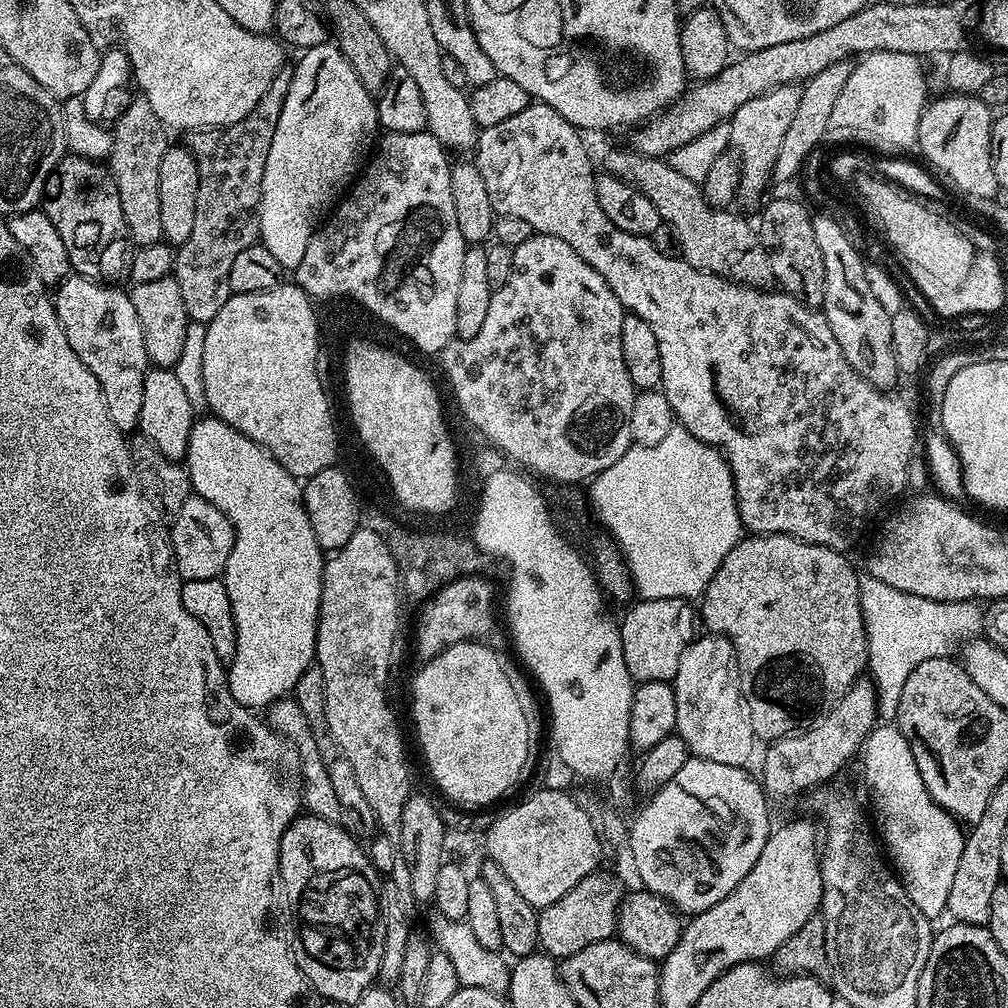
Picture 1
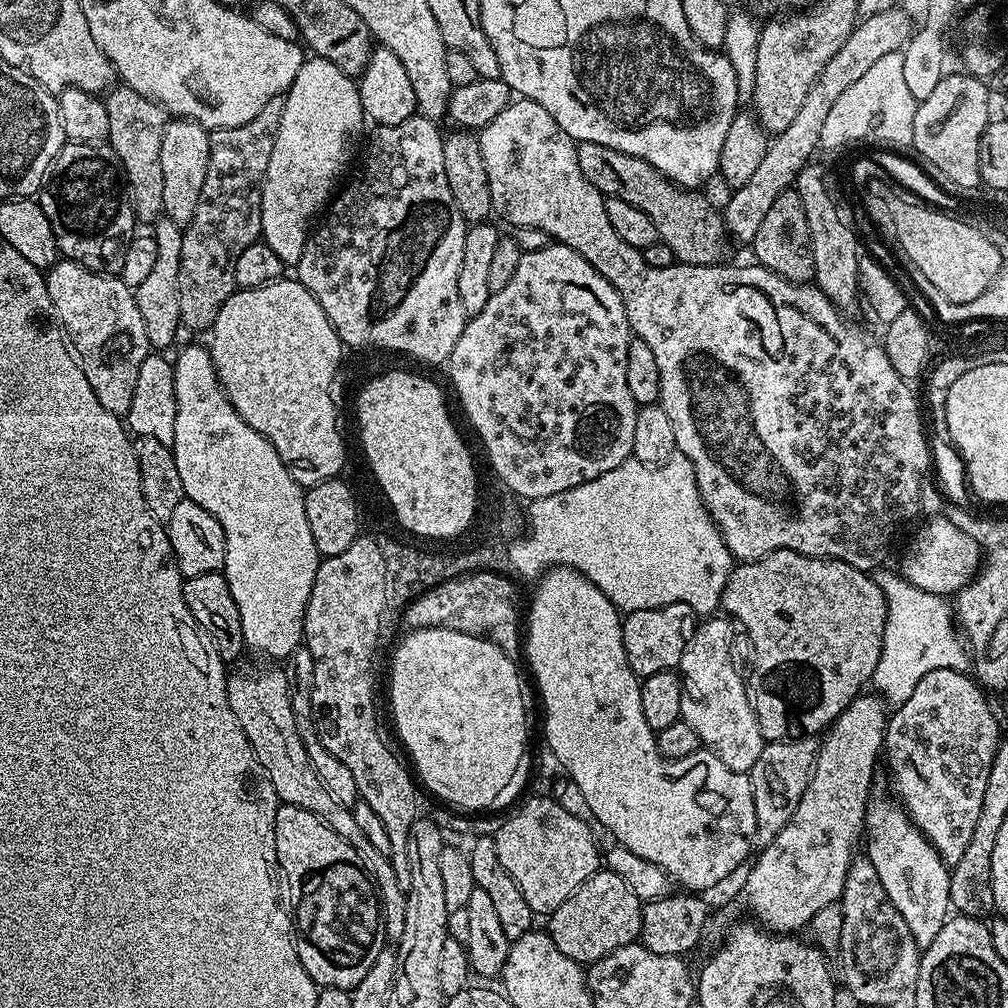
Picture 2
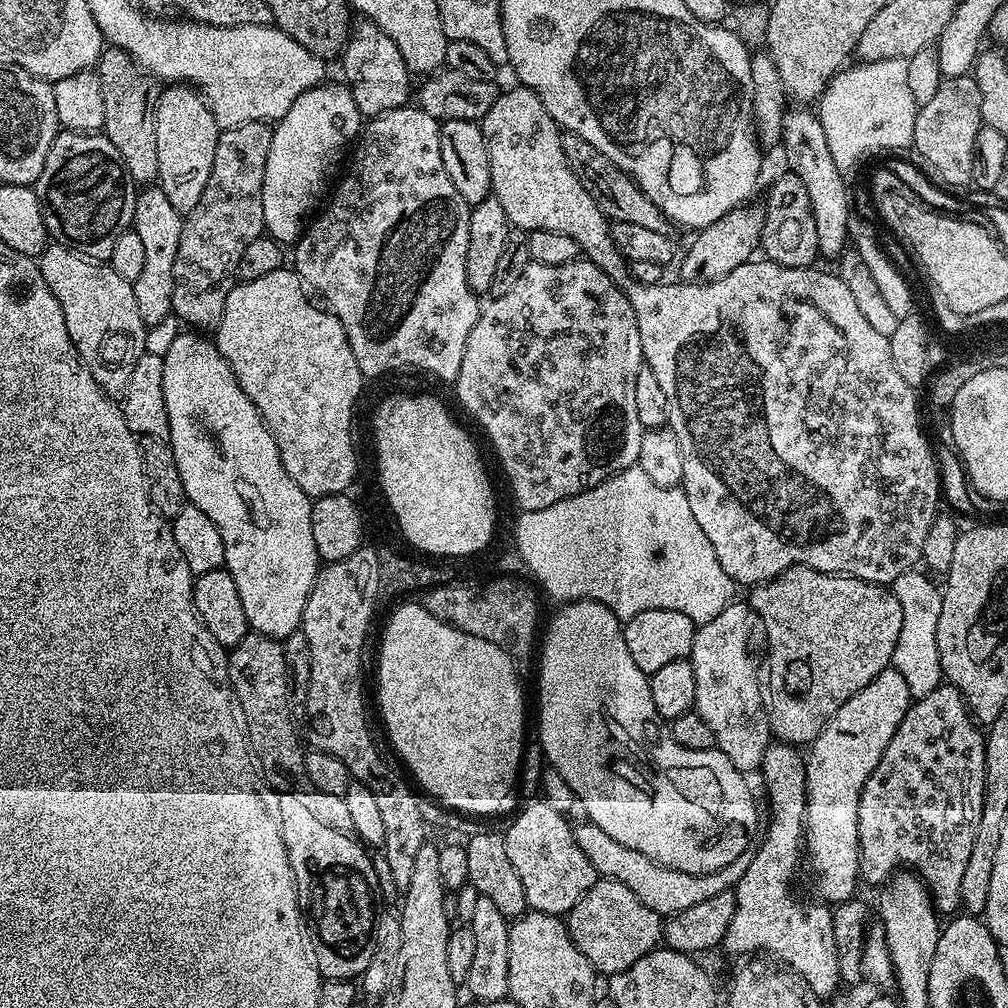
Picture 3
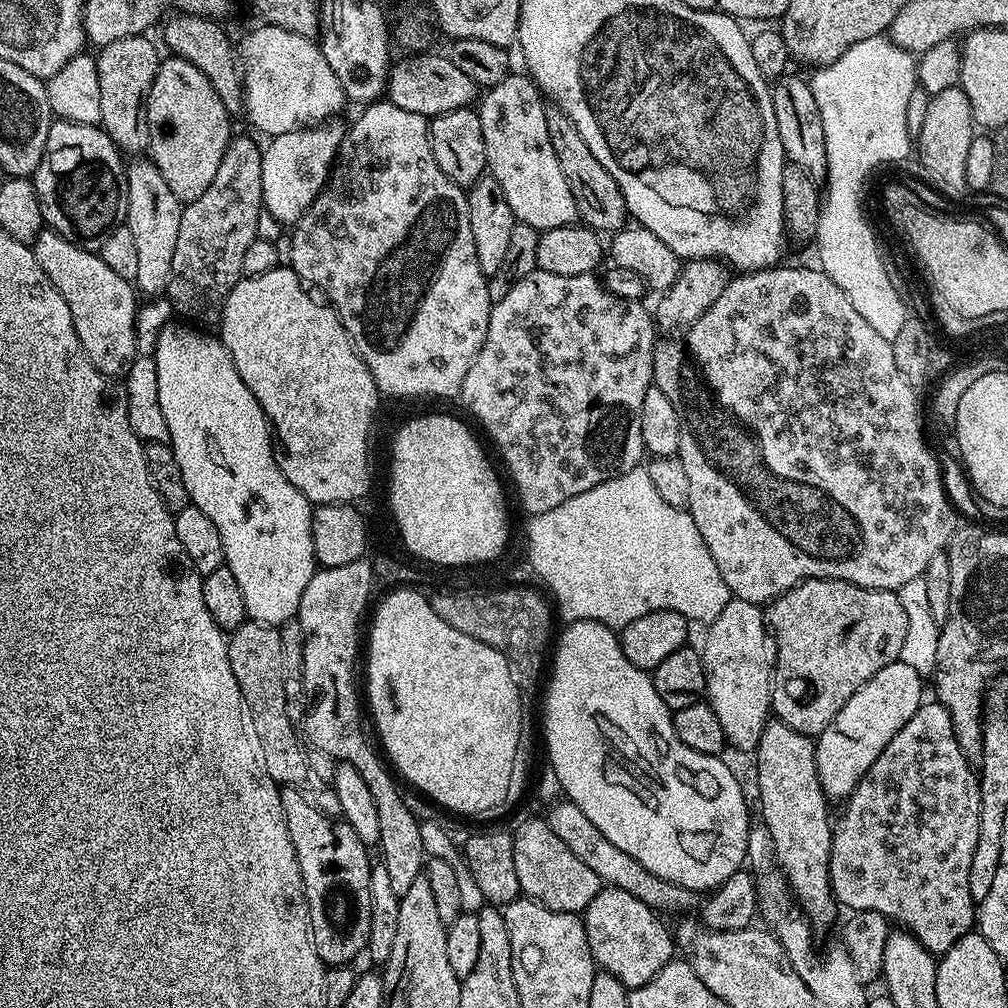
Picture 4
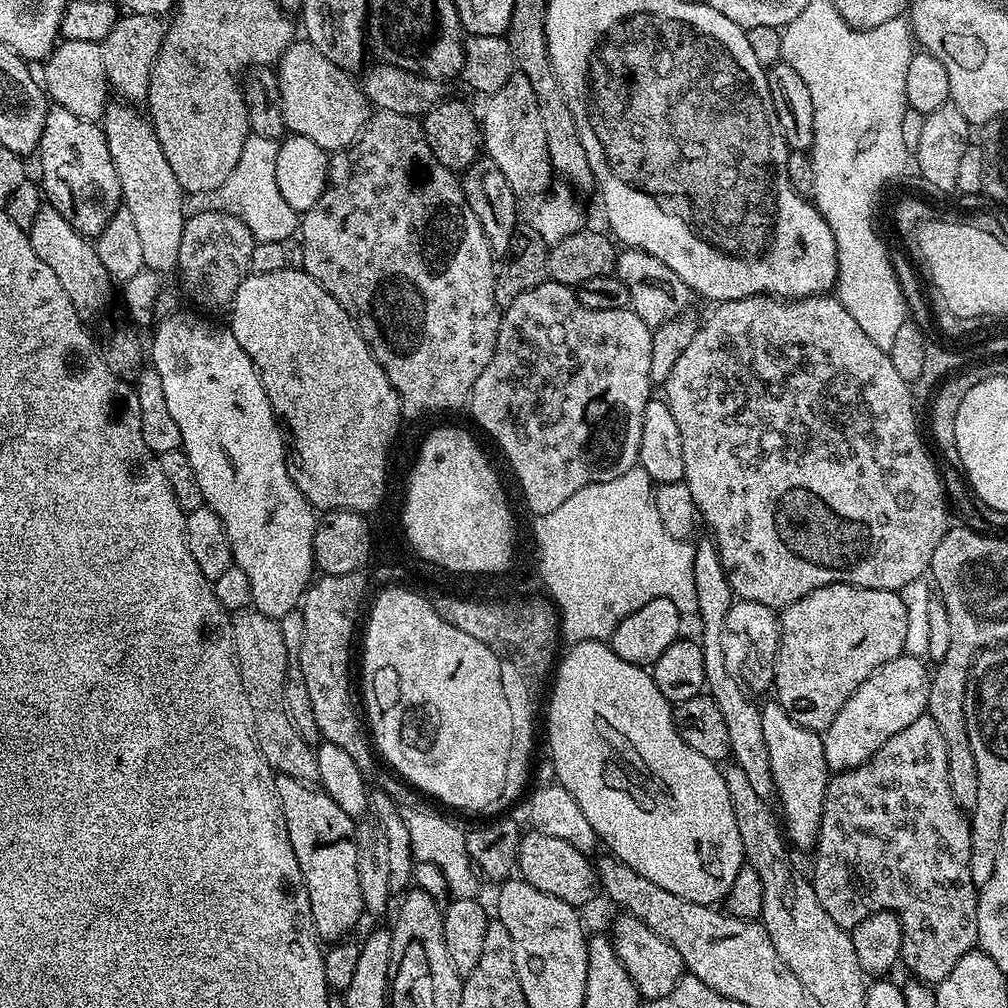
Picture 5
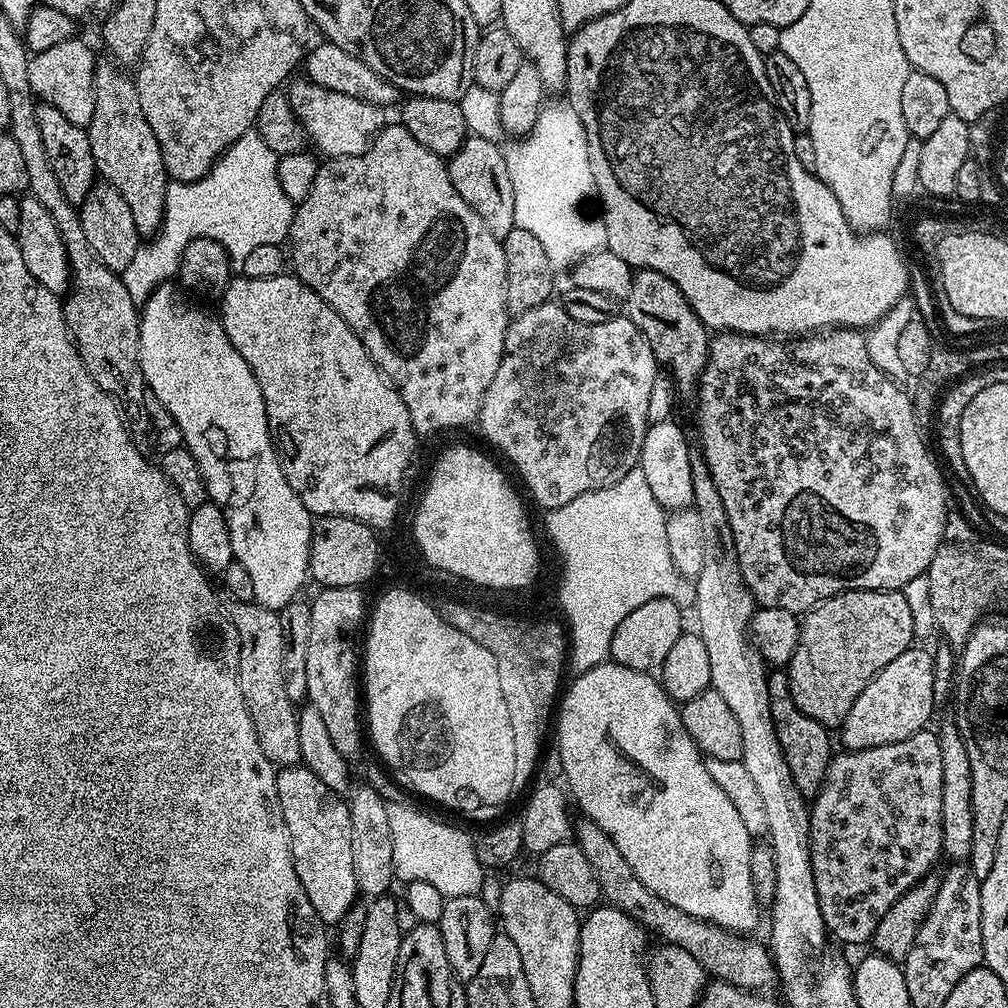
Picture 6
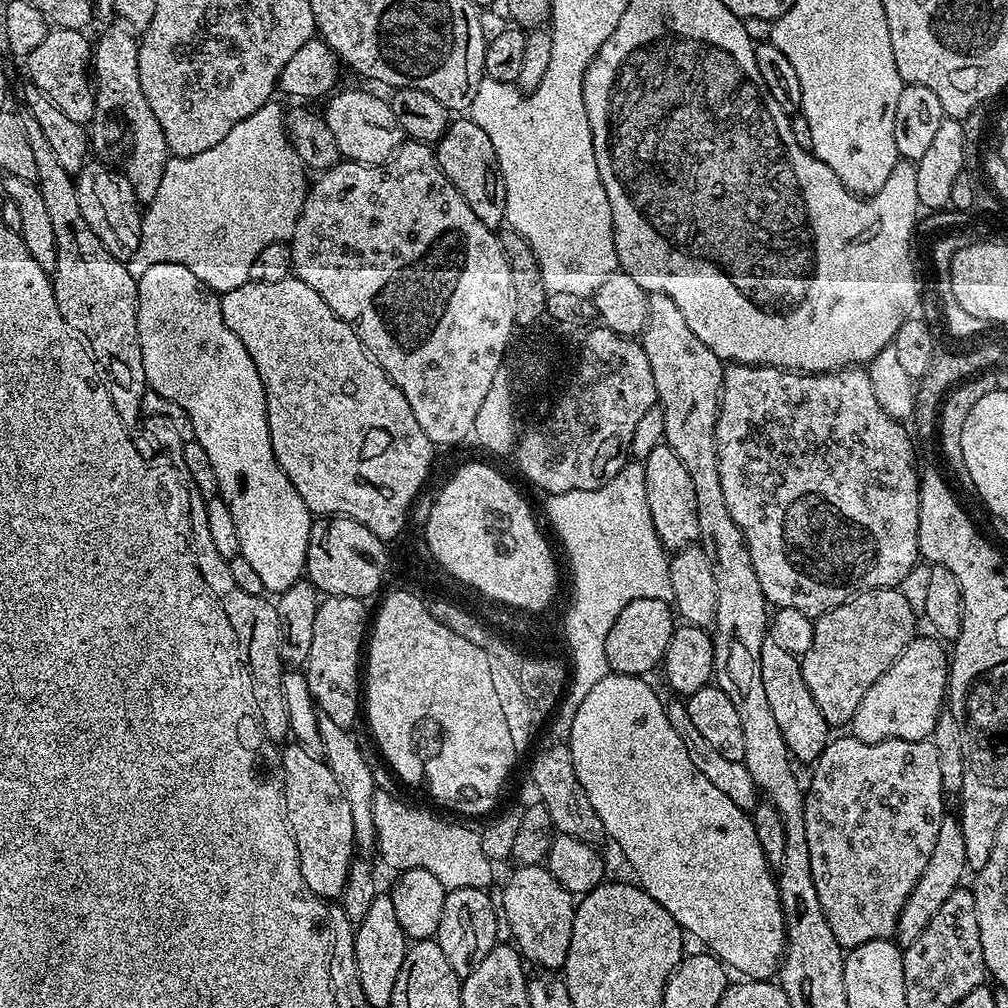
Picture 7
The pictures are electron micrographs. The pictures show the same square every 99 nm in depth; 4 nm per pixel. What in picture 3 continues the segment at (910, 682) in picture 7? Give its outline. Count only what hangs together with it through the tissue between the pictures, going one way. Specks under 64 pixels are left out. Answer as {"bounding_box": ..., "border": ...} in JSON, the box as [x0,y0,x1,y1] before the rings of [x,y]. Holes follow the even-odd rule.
{"bounding_box":[794,674,913,908],"border":[[[881,674],[874,677],[858,694],[854,694],[850,702],[843,704],[812,739],[806,752],[800,847],[794,884],[795,891],[804,902],[817,902],[832,908],[838,902],[853,899],[857,895],[855,892],[862,887],[862,851],[858,834],[858,808],[862,790],[866,782],[870,782],[870,774],[874,774],[874,766],[878,766],[882,750],[886,750],[886,742],[890,742],[900,720],[906,718],[906,710],[912,705],[913,699],[910,686],[906,686],[906,678]]]}

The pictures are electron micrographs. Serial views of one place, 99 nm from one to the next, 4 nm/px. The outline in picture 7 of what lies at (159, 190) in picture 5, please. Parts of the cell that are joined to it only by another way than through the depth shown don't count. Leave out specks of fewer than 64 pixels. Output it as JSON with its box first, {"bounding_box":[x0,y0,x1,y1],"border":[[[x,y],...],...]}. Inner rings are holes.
{"bounding_box":[90,22,170,202],"border":[[[115,22],[97,40],[90,56],[90,68],[94,73],[96,113],[90,125],[90,148],[104,160],[120,164],[122,179],[132,190],[137,201],[149,202],[162,186],[162,174],[168,165],[170,153],[158,118],[142,94],[142,82],[138,82],[138,36],[133,29]]]}

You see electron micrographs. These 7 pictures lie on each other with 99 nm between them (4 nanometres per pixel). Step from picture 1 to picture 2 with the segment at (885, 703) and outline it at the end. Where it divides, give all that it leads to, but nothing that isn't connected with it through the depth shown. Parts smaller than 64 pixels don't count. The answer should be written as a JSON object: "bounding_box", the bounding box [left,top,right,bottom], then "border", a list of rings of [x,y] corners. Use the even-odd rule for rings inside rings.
{"bounding_box":[871,571,970,710],"border":[[[895,571],[875,573],[874,579],[879,584],[886,602],[886,622],[882,634],[882,650],[878,658],[878,666],[874,670],[871,683],[876,684],[875,691],[882,697],[889,709],[895,710],[918,690],[922,678],[926,678],[934,670],[954,670],[955,672],[968,672],[970,668],[970,653],[958,631],[957,621],[954,619],[954,608],[945,597],[930,594],[926,590],[918,590],[906,577]]]}

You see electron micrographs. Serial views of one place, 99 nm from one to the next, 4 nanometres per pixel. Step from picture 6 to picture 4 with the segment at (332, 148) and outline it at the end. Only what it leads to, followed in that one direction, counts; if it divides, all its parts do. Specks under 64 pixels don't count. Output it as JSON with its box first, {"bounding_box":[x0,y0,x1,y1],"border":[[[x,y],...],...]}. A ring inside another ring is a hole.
{"bounding_box":[238,23,346,138],"border":[[[261,23],[259,27],[238,44],[244,69],[246,120],[268,138],[331,121],[335,112],[343,110],[346,97],[319,43],[273,24]]]}

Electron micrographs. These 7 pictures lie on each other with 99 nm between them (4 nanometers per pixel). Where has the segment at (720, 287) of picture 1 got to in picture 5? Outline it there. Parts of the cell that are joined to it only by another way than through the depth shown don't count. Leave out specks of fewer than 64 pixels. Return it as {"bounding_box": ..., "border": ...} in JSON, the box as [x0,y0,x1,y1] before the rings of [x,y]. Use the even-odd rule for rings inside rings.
{"bounding_box":[482,70,950,610],"border":[[[518,70],[513,72],[510,82],[502,90],[491,93],[487,100],[484,116],[482,112],[482,148],[487,159],[502,170],[517,197],[539,197],[547,193],[554,184],[554,169],[546,150],[546,130],[542,130],[542,114],[538,114],[538,98],[534,86],[530,86],[530,78]],[[821,294],[821,295],[818,295],[818,296],[803,296],[803,298],[801,298],[801,300],[785,300],[785,299],[783,299],[783,298],[777,298],[777,297],[775,297],[775,296],[765,296],[765,295],[762,295],[762,296],[747,296],[747,297],[746,297],[746,298],[744,298],[744,299],[742,299],[742,300],[726,300],[726,301],[723,301],[723,302],[720,302],[720,303],[717,303],[717,304],[716,304],[716,305],[715,305],[715,307],[713,307],[713,308],[716,308],[716,309],[714,309],[714,310],[713,310],[713,312],[712,312],[712,317],[710,317],[710,318],[709,318],[709,320],[708,320],[708,321],[706,321],[706,322],[705,322],[705,324],[704,324],[704,325],[703,325],[703,324],[702,324],[702,323],[701,323],[701,324],[700,324],[700,325],[699,325],[699,327],[697,327],[697,329],[696,329],[696,333],[695,333],[695,334],[694,334],[694,338],[693,338],[693,341],[692,341],[692,342],[690,342],[690,346],[688,346],[688,347],[686,347],[686,350],[684,350],[684,351],[683,351],[683,352],[682,352],[682,354],[681,354],[681,357],[680,357],[680,358],[678,358],[678,362],[676,362],[676,364],[674,364],[674,368],[673,368],[673,370],[672,370],[672,372],[670,372],[670,376],[669,376],[669,378],[668,378],[668,380],[667,380],[667,383],[666,383],[666,390],[668,390],[668,396],[667,396],[667,395],[666,395],[666,402],[667,402],[667,403],[668,403],[668,404],[669,404],[669,405],[670,405],[670,407],[671,407],[671,408],[672,408],[672,413],[673,413],[673,414],[674,414],[674,422],[678,422],[678,430],[682,430],[682,452],[683,452],[683,458],[684,458],[684,479],[683,479],[683,483],[685,483],[685,484],[687,484],[687,485],[688,485],[688,489],[689,489],[689,490],[690,490],[690,494],[691,494],[691,495],[692,495],[692,502],[693,502],[693,504],[695,504],[695,505],[696,505],[696,511],[697,511],[697,513],[698,513],[698,516],[699,516],[699,519],[700,519],[700,520],[701,520],[701,521],[703,521],[703,523],[704,523],[704,520],[705,520],[705,522],[706,522],[706,523],[708,523],[708,528],[709,528],[709,530],[710,530],[710,531],[712,531],[712,532],[709,532],[709,533],[710,533],[710,536],[711,536],[711,539],[713,539],[713,540],[715,540],[715,541],[716,541],[716,549],[717,549],[717,550],[719,550],[719,552],[720,552],[720,561],[721,561],[721,562],[722,562],[722,564],[723,564],[723,566],[724,566],[724,569],[725,569],[725,570],[726,570],[726,572],[727,572],[727,574],[728,574],[728,581],[729,581],[729,582],[730,582],[730,584],[731,584],[731,586],[732,586],[732,590],[733,590],[733,593],[735,593],[735,595],[736,595],[736,596],[737,596],[737,597],[739,597],[739,599],[742,599],[742,600],[749,600],[749,601],[750,601],[750,602],[762,602],[762,606],[770,606],[770,607],[771,607],[771,608],[774,608],[774,609],[777,609],[777,610],[783,610],[783,609],[786,609],[786,608],[788,608],[788,607],[789,607],[789,606],[790,606],[790,605],[792,605],[792,604],[793,604],[793,603],[794,603],[794,602],[798,602],[798,601],[799,601],[799,600],[801,600],[801,599],[802,599],[802,598],[806,598],[806,594],[810,594],[810,593],[811,593],[811,592],[813,592],[813,591],[814,591],[814,590],[818,590],[818,589],[819,589],[819,588],[821,588],[821,587],[822,587],[822,586],[830,586],[830,585],[831,585],[831,584],[853,584],[853,585],[854,585],[854,586],[858,586],[858,587],[859,587],[859,588],[887,588],[887,589],[889,589],[889,590],[899,590],[899,589],[901,589],[901,588],[904,588],[904,587],[905,587],[905,586],[907,586],[907,584],[909,584],[909,583],[910,583],[910,582],[914,582],[914,581],[915,581],[915,580],[919,580],[919,579],[921,579],[921,577],[923,577],[923,576],[924,576],[924,575],[925,575],[925,573],[927,573],[927,572],[928,572],[928,571],[929,571],[929,569],[931,569],[931,566],[932,566],[932,559],[933,559],[933,558],[934,558],[934,550],[938,550],[938,542],[942,542],[942,538],[943,538],[943,537],[944,537],[944,536],[945,536],[945,534],[947,534],[947,533],[948,533],[948,530],[949,530],[949,527],[950,527],[950,521],[948,521],[948,514],[949,514],[949,515],[950,515],[950,505],[949,505],[949,499],[948,499],[948,497],[947,497],[947,495],[946,495],[946,493],[945,493],[945,487],[944,487],[944,482],[943,482],[943,479],[942,479],[942,472],[941,472],[941,469],[940,469],[940,468],[938,468],[938,469],[936,469],[936,464],[935,464],[935,462],[934,462],[934,461],[932,461],[932,456],[931,456],[931,454],[930,454],[930,453],[928,453],[928,448],[927,448],[927,446],[926,446],[926,445],[924,445],[924,440],[923,440],[923,438],[922,438],[922,437],[920,437],[920,428],[919,428],[919,426],[918,426],[918,425],[916,425],[916,408],[915,408],[915,406],[916,406],[916,407],[917,407],[917,405],[916,405],[916,404],[915,404],[915,403],[914,403],[914,397],[913,397],[913,389],[912,389],[912,388],[911,388],[911,387],[910,387],[910,386],[909,386],[909,384],[908,384],[908,383],[906,383],[906,381],[905,381],[905,380],[904,380],[904,379],[903,379],[903,378],[902,378],[902,377],[901,377],[901,376],[900,376],[900,375],[899,375],[899,374],[898,374],[898,370],[894,370],[894,362],[890,362],[890,358],[889,358],[889,357],[888,357],[888,354],[887,354],[887,351],[885,351],[885,349],[883,349],[883,348],[879,348],[879,347],[878,347],[878,346],[874,346],[874,342],[870,342],[870,338],[866,338],[866,334],[865,334],[865,332],[864,332],[864,331],[862,331],[862,326],[858,326],[858,322],[854,322],[854,318],[850,318],[850,314],[849,314],[849,313],[848,313],[848,312],[847,312],[847,310],[845,310],[845,308],[844,308],[844,307],[842,307],[842,305],[841,305],[841,304],[840,304],[840,301],[839,301],[839,300],[837,300],[837,299],[836,299],[836,297],[835,297],[835,295],[832,295],[832,294]],[[836,348],[848,348],[848,353],[846,353],[846,354],[845,354],[845,356],[844,356],[844,368],[831,368],[831,366],[830,366],[830,365],[828,365],[828,364],[832,364],[832,363],[834,363],[834,362],[835,362],[835,360],[836,360],[836,356],[835,356],[835,352],[836,352]]]}

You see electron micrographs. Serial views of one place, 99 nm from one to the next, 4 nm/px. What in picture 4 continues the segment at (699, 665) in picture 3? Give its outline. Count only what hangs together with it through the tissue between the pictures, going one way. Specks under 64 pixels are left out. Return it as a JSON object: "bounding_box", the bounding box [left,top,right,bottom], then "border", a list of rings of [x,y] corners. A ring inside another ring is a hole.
{"bounding_box":[702,598,776,753],"border":[[[735,598],[729,600],[726,610],[707,625],[708,637],[704,640],[702,655],[706,672],[706,703],[718,714],[722,734],[729,745],[740,752],[755,753],[762,738],[762,730],[768,725],[772,710],[772,677],[776,667],[776,637],[769,631],[766,612],[761,605]]]}

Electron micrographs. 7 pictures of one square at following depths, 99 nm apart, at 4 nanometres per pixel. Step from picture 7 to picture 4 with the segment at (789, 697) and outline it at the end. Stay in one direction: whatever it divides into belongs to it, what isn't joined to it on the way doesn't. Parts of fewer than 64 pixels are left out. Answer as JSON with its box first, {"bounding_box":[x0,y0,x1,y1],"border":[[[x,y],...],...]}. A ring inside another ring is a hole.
{"bounding_box":[754,718,838,926],"border":[[[775,718],[769,719],[768,725],[762,730],[762,738],[756,747],[754,759],[756,759],[756,788],[760,791],[759,819],[770,830],[777,865],[784,873],[795,903],[811,923],[816,926],[832,924],[836,920],[836,912],[838,913],[838,905],[832,894],[830,882],[833,821],[830,816],[828,820],[830,801],[818,782],[816,746],[813,737],[803,736],[798,730],[786,726],[786,722]]]}

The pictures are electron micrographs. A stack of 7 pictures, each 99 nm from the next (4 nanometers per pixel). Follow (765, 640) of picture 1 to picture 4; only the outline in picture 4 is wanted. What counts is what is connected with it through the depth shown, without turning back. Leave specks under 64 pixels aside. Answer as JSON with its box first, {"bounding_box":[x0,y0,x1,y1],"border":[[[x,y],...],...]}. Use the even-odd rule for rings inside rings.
{"bounding_box":[766,580,906,738],"border":[[[804,580],[800,584],[795,584],[789,592],[784,592],[771,601],[766,619],[772,635],[776,637],[776,667],[772,677],[772,710],[775,719],[786,722],[786,726],[798,730],[803,736],[813,738],[819,736],[822,730],[826,730],[830,722],[834,722],[834,714],[838,714],[838,710],[842,710],[842,706],[850,702],[852,695],[862,686],[866,686],[866,682],[870,682],[870,678],[874,678],[878,670],[882,670],[882,666],[890,666],[900,658],[902,642],[906,638],[906,610],[902,610],[902,602],[895,591],[863,588],[845,580]]]}

